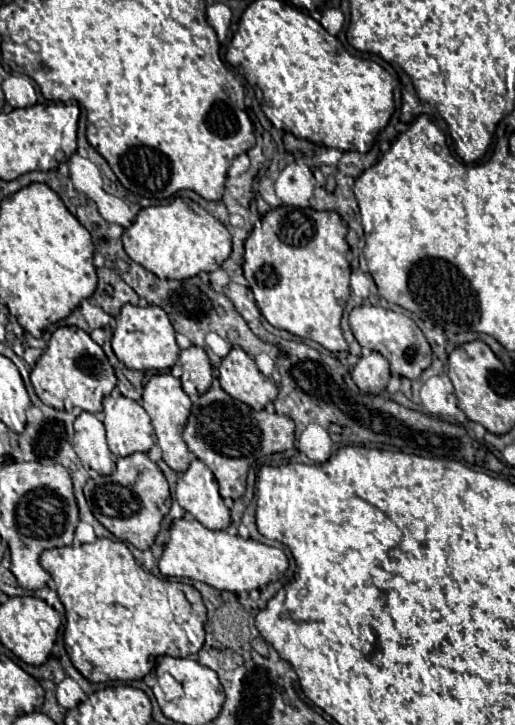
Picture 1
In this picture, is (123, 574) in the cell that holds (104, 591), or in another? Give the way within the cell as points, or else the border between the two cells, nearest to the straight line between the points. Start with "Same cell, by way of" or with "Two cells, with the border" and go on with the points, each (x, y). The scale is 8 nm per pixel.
Same cell, by way of (115, 585)

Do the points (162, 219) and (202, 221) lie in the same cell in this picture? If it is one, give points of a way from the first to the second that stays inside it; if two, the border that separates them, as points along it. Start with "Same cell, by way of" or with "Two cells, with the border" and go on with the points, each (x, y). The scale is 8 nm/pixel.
Same cell, by way of (184, 220), (194, 218)

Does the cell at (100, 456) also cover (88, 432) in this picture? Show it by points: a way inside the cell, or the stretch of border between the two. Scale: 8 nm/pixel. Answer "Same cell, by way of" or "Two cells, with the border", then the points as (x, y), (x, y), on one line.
Same cell, by way of (101, 455)

